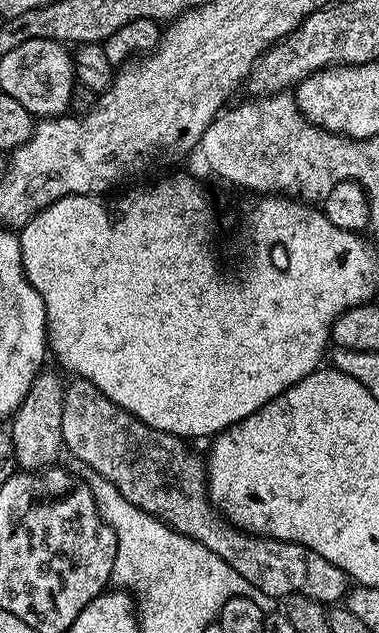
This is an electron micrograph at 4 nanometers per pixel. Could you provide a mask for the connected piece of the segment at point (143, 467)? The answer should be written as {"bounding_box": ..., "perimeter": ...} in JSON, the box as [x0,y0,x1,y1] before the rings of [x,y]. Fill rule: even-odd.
{"bounding_box":[62,378,350,604],"perimeter":[[[84,378],[69,381],[64,388],[64,403],[62,404],[62,434],[63,449],[73,454],[84,466],[89,466],[92,474],[102,476],[114,484],[134,508],[157,518],[172,530],[182,536],[210,548],[214,556],[226,560],[242,580],[250,580],[257,590],[266,592],[266,596],[274,596],[283,600],[292,594],[310,596],[310,600],[318,600],[325,604],[336,604],[347,595],[350,589],[348,575],[338,568],[338,564],[330,564],[326,556],[318,556],[310,548],[297,542],[283,542],[277,538],[262,538],[258,534],[249,534],[232,525],[208,499],[208,472],[206,462],[191,450],[189,443],[176,434],[167,434],[161,430],[150,428],[142,420],[138,420],[130,412],[126,412],[114,400],[110,400],[94,384]]]}

